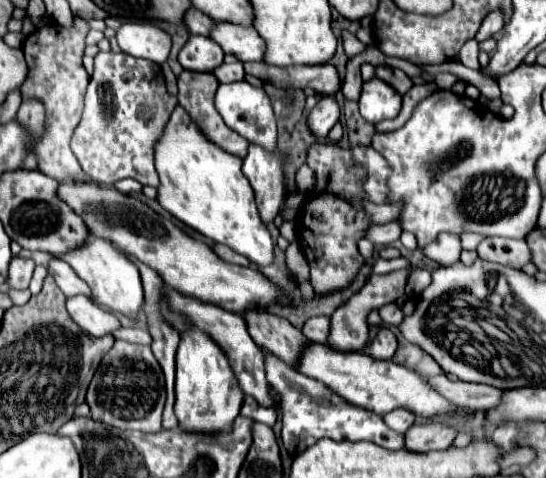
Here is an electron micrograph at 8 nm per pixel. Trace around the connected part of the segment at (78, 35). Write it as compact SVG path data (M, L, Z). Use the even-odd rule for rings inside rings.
M73 16L71 28L65 28L55 20L49 20L43 28L37 28L23 42L25 60L29 64L29 76L21 86L21 98L39 100L45 106L45 134L35 144L33 154L37 156L37 168L43 174L55 178L57 182L71 182L71 180L81 182L83 178L89 180L89 176L81 170L75 154L69 148L71 134L83 114L83 96L89 84L89 74L83 66L87 32L89 32L89 22L79 16Z

